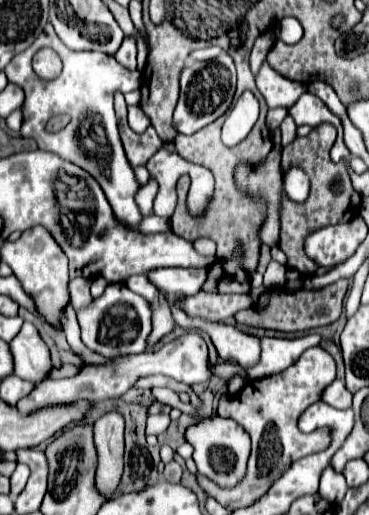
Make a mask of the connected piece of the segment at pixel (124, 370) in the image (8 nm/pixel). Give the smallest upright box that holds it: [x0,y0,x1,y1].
[16,331,214,415]

